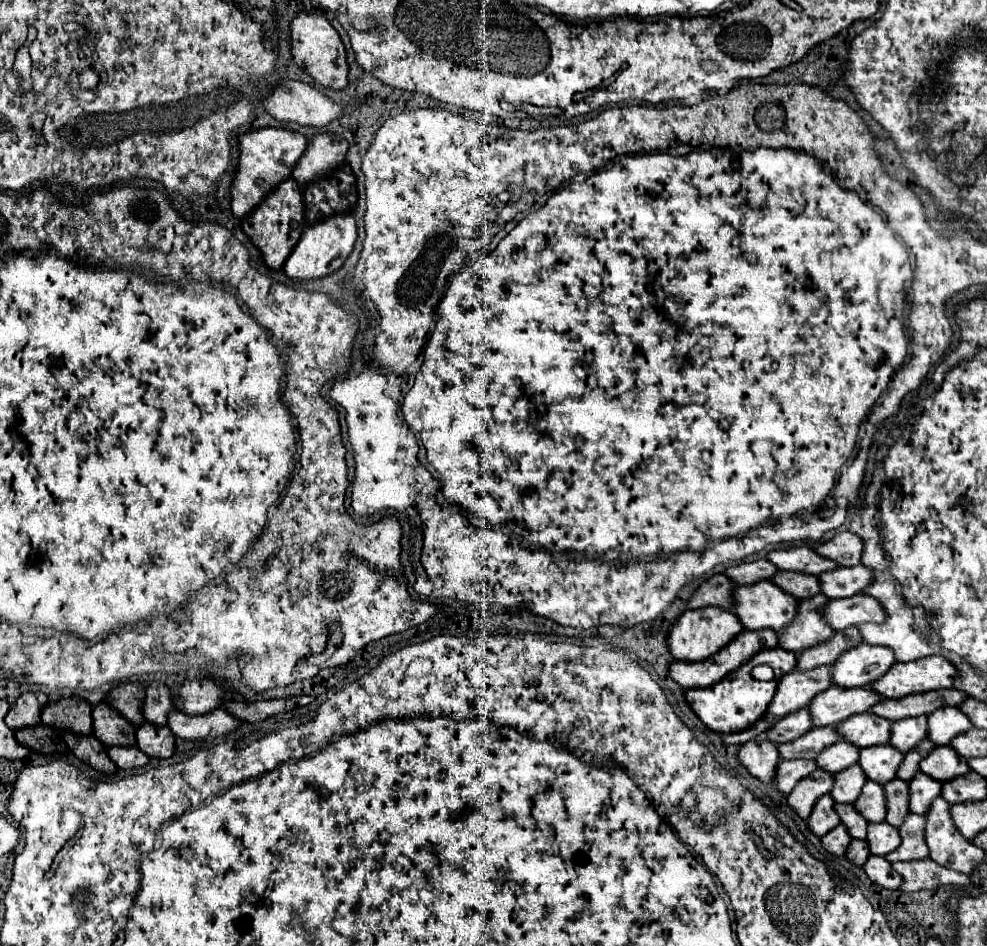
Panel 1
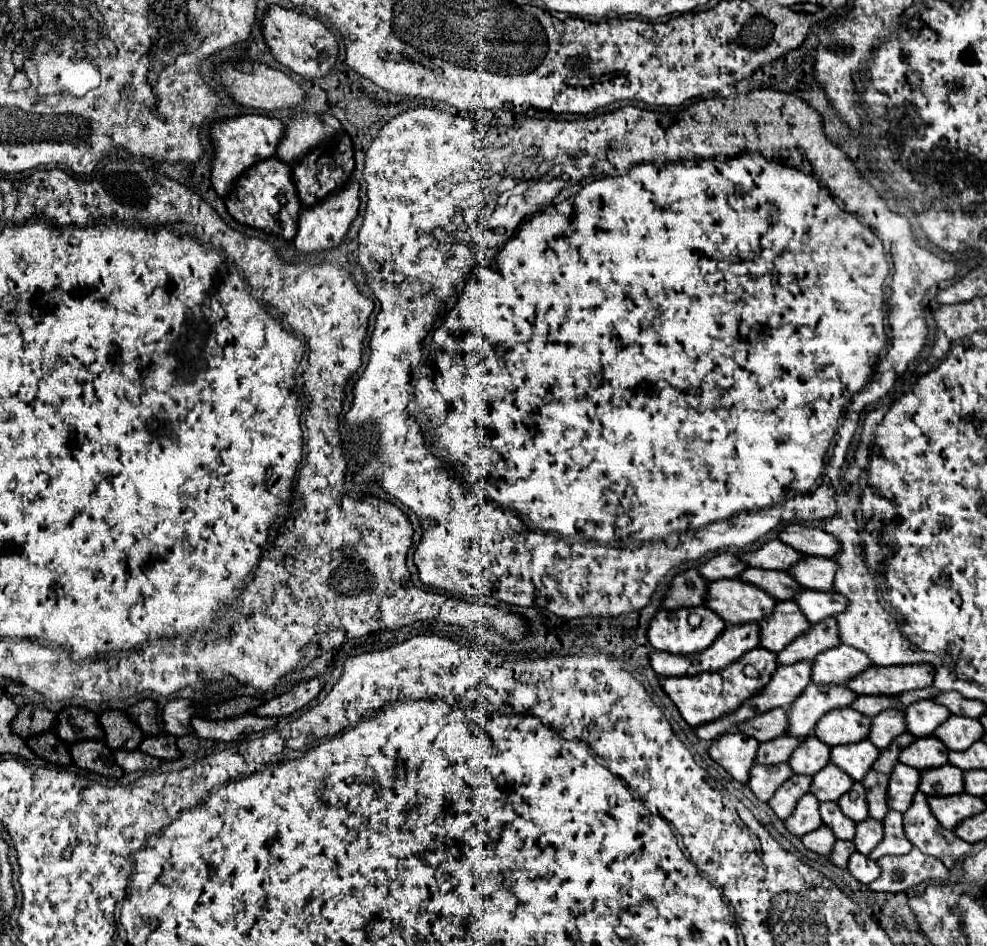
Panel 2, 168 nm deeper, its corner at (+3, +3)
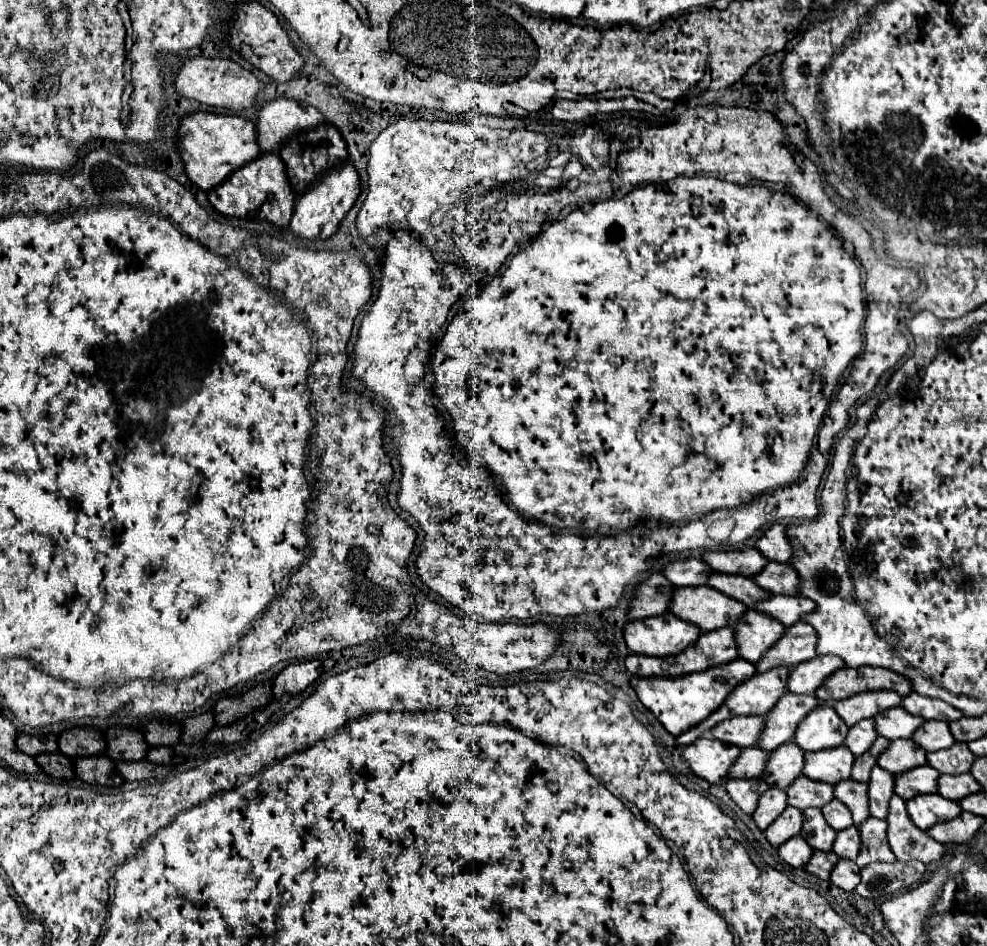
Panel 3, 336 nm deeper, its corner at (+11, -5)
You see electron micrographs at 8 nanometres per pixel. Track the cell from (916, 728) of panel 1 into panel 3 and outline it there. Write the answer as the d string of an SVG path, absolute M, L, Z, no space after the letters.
M863 719L861 723L857 723L849 729L849 735L847 735L843 745L849 747L853 751L853 755L859 757L875 743L877 737L879 737L879 733L875 729L875 721L873 719Z

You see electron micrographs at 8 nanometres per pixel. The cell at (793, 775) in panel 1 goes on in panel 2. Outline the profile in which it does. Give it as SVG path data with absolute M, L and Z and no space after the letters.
M789 763L781 765L753 765L749 771L749 789L755 793L759 801L769 801L777 787L781 787L793 775Z

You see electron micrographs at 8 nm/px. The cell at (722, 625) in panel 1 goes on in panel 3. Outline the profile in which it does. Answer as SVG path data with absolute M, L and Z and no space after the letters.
M673 613L629 621L625 627L625 643L633 653L667 657L685 651L701 635L693 623L677 619Z

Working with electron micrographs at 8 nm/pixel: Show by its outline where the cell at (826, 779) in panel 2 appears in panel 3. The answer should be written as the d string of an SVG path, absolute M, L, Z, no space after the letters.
M805 775L797 777L797 781L793 781L793 785L787 789L787 797L789 797L789 805L797 807L797 809L807 809L807 807L823 807L829 801L835 799L833 795L833 785L829 783L821 783L821 781L813 781Z

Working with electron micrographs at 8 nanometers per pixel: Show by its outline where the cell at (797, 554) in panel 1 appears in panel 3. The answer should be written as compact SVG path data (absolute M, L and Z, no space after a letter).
M747 547L743 551L711 551L703 553L701 557L705 563L713 567L713 571L719 573L733 573L743 577L755 577L767 563L765 555L753 547Z

